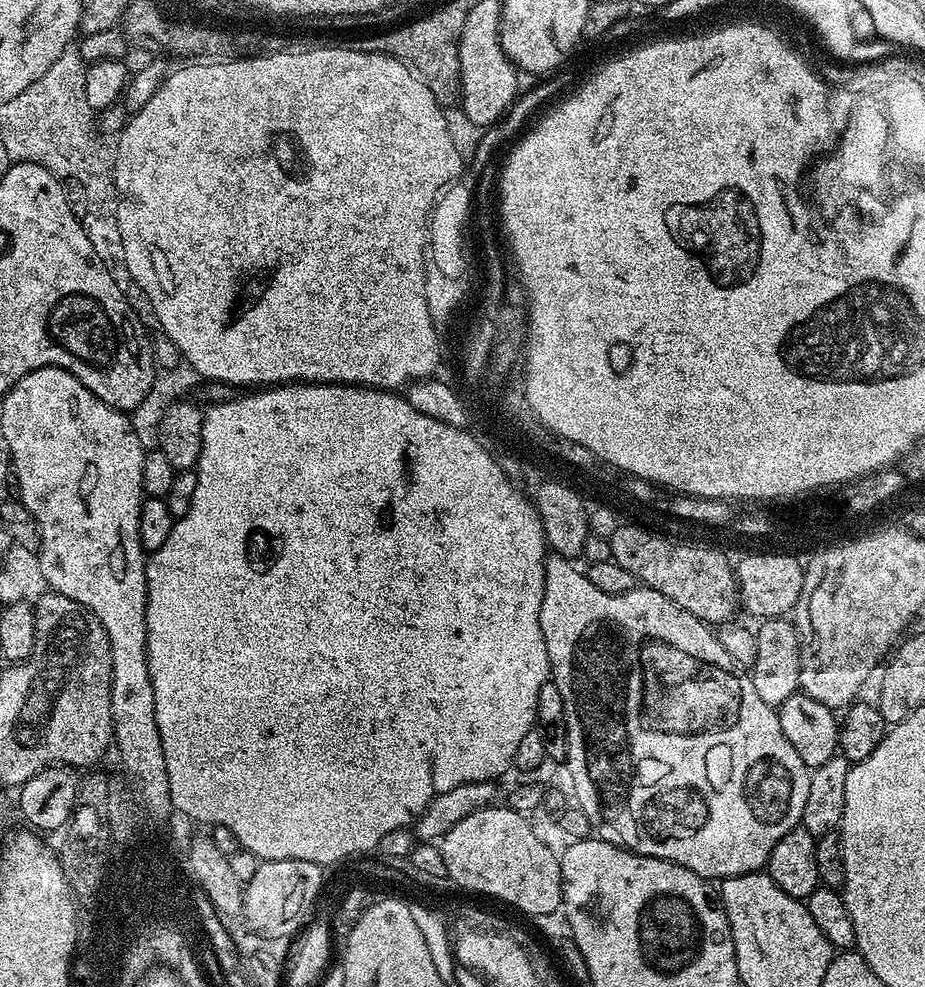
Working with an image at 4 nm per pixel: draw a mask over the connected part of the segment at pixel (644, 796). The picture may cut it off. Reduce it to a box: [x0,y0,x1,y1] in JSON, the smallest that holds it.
[540,554,812,882]

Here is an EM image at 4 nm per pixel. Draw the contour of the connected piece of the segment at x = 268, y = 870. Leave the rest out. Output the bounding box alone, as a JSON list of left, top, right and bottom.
[243,860,325,940]

